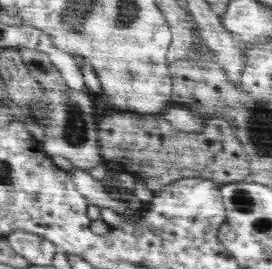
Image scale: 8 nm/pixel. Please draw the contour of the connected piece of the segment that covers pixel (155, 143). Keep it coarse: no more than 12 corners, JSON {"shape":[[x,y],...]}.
{"shape":[[160,115],[97,124],[104,162],[154,193],[253,170],[237,125],[180,132]]}

